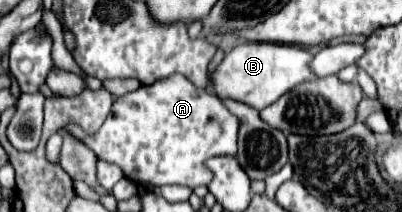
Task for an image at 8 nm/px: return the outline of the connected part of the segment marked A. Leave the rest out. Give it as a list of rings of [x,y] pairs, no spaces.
[[[181,74],[161,78],[159,82],[117,98],[111,114],[93,136],[87,136],[77,126],[65,126],[65,130],[79,136],[99,160],[117,164],[131,182],[151,186],[179,184],[191,190],[211,182],[211,172],[205,166],[207,158],[235,156],[237,128],[239,120],[217,96],[193,86]]]

